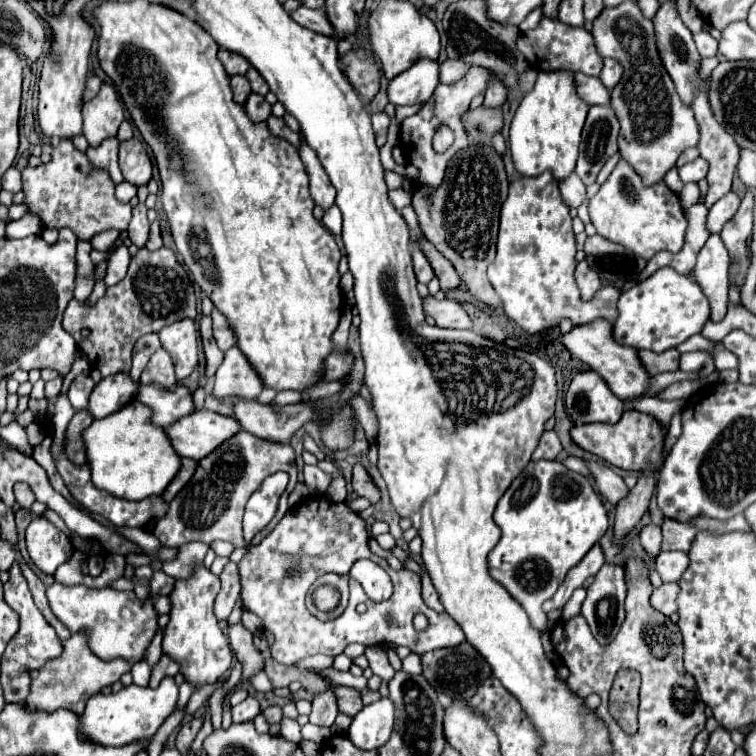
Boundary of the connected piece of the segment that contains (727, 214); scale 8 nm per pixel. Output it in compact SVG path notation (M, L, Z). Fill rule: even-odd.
M729 191L725 197L721 197L721 199L711 207L711 211L709 211L709 215L707 215L707 229L709 229L711 233L719 233L721 227L735 215L739 203L741 203L741 199L739 199L739 195L737 195L735 191Z

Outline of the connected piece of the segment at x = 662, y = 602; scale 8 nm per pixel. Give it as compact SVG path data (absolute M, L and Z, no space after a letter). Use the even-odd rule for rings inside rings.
M663 583L659 589L653 591L651 605L655 605L655 609L659 609L661 613L665 613L669 617L671 613L677 611L677 595L679 595L679 591L681 591L679 583Z

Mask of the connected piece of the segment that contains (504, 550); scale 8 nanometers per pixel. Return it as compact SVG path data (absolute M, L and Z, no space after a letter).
M529 461L529 465L521 471L521 475L511 483L505 495L499 499L499 505L493 515L495 523L501 527L503 535L499 543L491 549L487 557L489 575L501 583L509 595L527 611L533 629L543 633L547 625L547 615L543 613L541 605L549 597L555 595L557 587L563 583L567 571L575 567L585 553L605 535L607 523L607 509L601 503L599 495L595 493L591 481L575 471L569 471L559 461Z

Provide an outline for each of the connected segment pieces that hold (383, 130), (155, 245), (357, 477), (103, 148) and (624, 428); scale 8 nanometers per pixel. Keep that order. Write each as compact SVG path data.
M375 113L373 115L373 131L377 135L377 147L385 145L387 129L389 129L389 117L387 117L387 113Z
M153 221L151 223L151 233L149 233L149 241L145 245L149 251L157 251L159 247L163 247L163 241L161 241L161 231L159 231L159 221Z
M355 465L353 467L353 479L351 479L351 485L353 485L353 491L359 495L359 497L365 497L369 499L371 503L377 503L379 501L379 489L375 487L375 483L371 481L369 473L361 467L361 465Z
M115 137L111 139L105 139L101 145L97 147L91 147L87 149L87 157L89 161L99 167L99 169L105 169L113 183L121 183L123 181L123 175L121 175L121 169L119 169L119 163L117 163L117 147L119 147L119 141Z
M627 409L619 423L615 425L575 425L571 427L571 439L585 451L601 457L603 461L619 467L623 471L643 471L653 469L659 471L663 465L663 439L667 429L663 429L655 417Z

